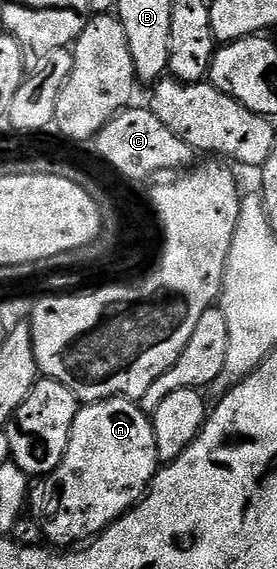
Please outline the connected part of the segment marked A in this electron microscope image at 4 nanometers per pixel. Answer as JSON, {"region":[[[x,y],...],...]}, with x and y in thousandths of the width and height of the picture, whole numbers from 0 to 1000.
{"region":[[[401,696],[390,703],[300,708],[274,728],[274,742],[260,742],[245,791],[217,819],[173,838],[181,873],[166,879],[162,947],[195,960],[282,960],[336,949],[527,870],[574,821],[556,740],[487,705]]]}

